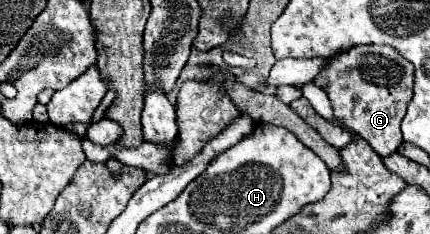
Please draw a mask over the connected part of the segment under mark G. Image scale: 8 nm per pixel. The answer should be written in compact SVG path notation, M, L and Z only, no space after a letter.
M365 44L331 58L329 66L321 70L319 78L315 78L315 84L327 92L335 118L367 140L369 146L385 158L403 142L401 120L413 98L413 70L413 64L399 56L395 48Z

